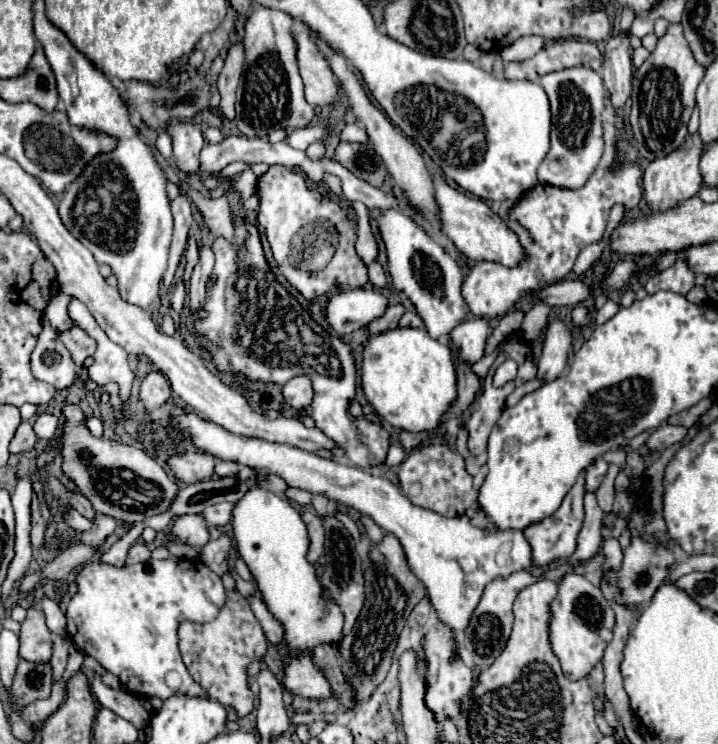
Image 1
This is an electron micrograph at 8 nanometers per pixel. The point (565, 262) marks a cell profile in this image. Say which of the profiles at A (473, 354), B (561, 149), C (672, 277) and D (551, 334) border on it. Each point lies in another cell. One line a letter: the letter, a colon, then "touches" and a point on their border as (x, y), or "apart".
A: touches (480, 316)
B: touches (590, 174)
C: apart
D: apart

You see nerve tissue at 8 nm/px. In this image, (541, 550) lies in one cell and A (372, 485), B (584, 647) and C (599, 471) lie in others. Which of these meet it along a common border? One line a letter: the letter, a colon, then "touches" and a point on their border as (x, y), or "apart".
A: touches (530, 546)
B: apart
C: touches (585, 481)

